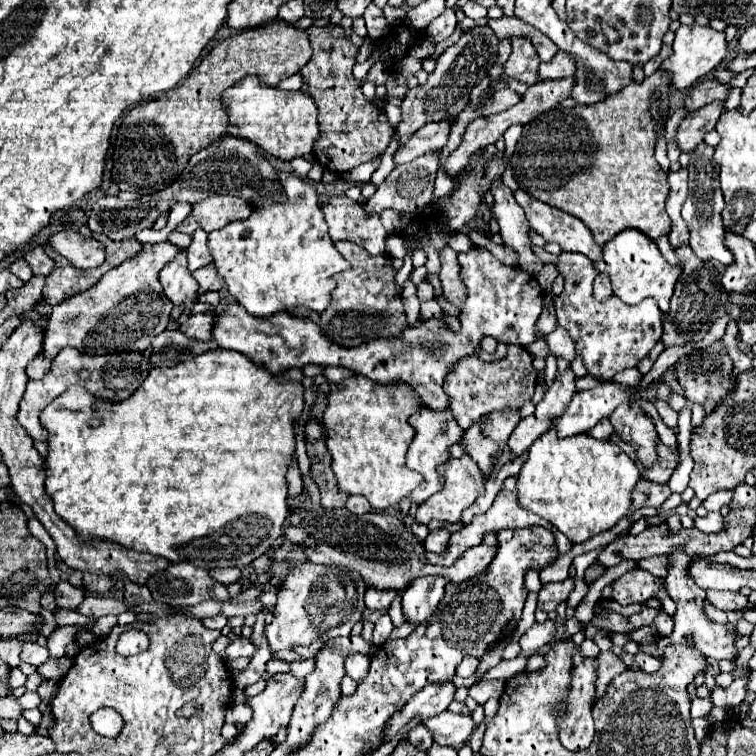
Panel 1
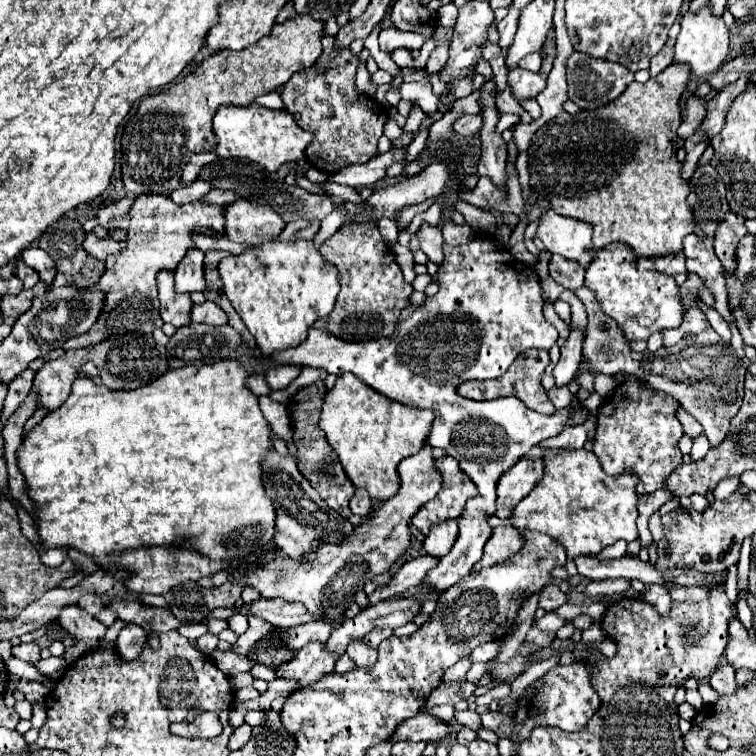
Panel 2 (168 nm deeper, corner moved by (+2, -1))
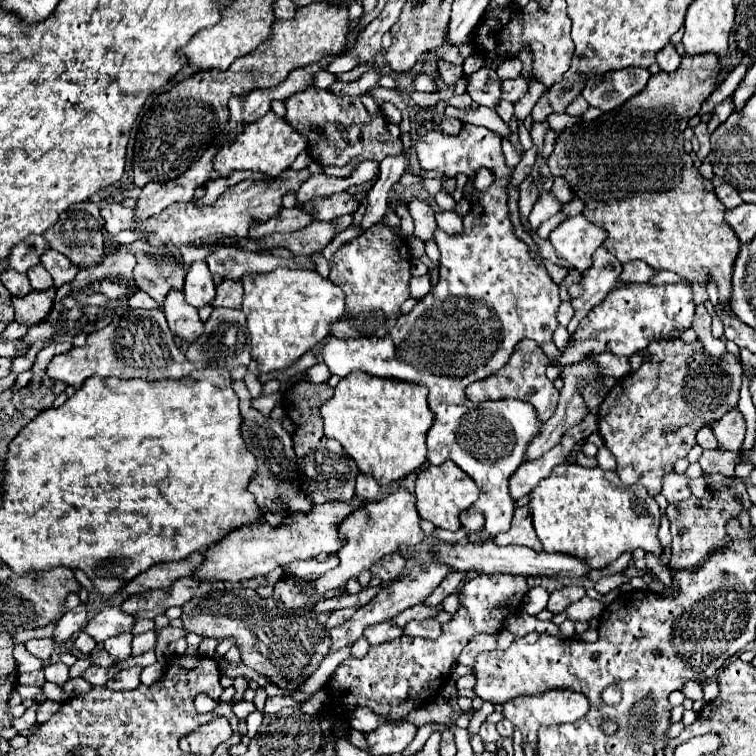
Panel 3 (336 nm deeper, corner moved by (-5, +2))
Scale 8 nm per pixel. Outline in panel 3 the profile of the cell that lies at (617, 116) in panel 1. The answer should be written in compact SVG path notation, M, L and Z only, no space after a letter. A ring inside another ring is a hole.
M705 53L699 57L685 55L675 73L659 71L657 75L653 75L649 79L645 89L641 93L637 93L635 97L631 97L623 107L603 113L595 121L589 121L589 123L583 121L583 123L577 123L577 125L567 127L561 133L557 133L555 149L549 155L549 169L551 169L553 177L561 177L567 181L575 199L581 199L585 203L583 215L607 231L607 239L605 239L603 247L607 251L615 253L615 257L621 263L641 259L659 271L661 269L675 271L681 277L689 279L691 283L707 283L709 277L715 277L717 287L719 287L721 305L729 305L727 299L731 293L733 261L739 253L741 243L723 219L725 209L713 193L713 183L699 175L697 167L693 165L691 155L683 147L683 141L685 141L683 131L687 129L687 121L699 113L701 103L713 93L717 73L719 73L719 59L715 55L711 55L711 53ZM609 139L611 139L611 145L619 145L619 149L623 149L623 153L619 153L617 157L611 155L609 151L601 153L603 151L601 145L607 143ZM635 139L641 143L639 153L637 153L639 157L635 157L633 153L627 153L629 143Z

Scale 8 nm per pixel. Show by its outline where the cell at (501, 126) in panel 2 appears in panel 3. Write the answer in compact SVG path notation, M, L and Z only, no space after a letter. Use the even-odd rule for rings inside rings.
M543 93L537 105L533 107L533 121L545 121L549 115L551 115L551 105L547 101L547 93Z

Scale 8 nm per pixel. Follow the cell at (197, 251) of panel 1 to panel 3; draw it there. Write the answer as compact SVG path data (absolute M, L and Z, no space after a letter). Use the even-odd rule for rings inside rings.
M195 261L191 263L187 277L185 277L185 299L193 307L203 307L213 301L215 297L215 285L213 285L213 275L207 267L205 261Z

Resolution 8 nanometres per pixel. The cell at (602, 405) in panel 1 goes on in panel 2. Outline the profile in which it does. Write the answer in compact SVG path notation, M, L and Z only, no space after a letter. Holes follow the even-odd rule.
M474 238L472 242L460 244L460 246L446 246L446 244L444 244L444 260L442 260L440 266L438 266L438 286L440 286L440 290L438 290L436 296L426 298L424 304L420 304L420 306L408 306L408 308L404 308L404 310L400 312L400 318L398 318L398 324L396 324L396 332L394 332L390 338L378 338L378 340L368 340L368 342L362 342L362 344L354 344L354 342L338 340L338 338L332 336L328 330L316 330L316 328L312 328L310 334L308 334L308 338L304 340L304 344L296 346L296 348L288 348L288 350L284 350L284 352L276 352L276 356L270 358L270 360L272 360L272 362L278 362L278 364L296 364L296 366L322 368L322 370L326 370L328 374L334 374L334 376L340 376L340 374L344 374L344 372L352 372L352 374L358 376L362 382L366 382L368 386L372 386L376 392L380 392L380 394L384 394L384 396L388 396L388 398L392 398L392 400L398 400L398 402L402 402L402 404L416 406L416 408L430 408L430 410L434 412L436 418L434 418L434 424L432 424L432 432L430 432L428 444L430 444L432 448L442 448L442 450L446 450L448 456L456 458L458 464L460 464L460 470L466 472L466 476L468 476L468 478L476 484L476 488L478 488L478 496L474 496L472 500L468 500L466 506L464 506L464 510L462 510L462 514L460 514L460 520L458 520L458 524L460 524L460 536L458 536L456 544L452 546L452 550L450 550L446 556L438 558L438 566L432 568L432 570L426 574L426 578L424 578L430 588L438 588L438 590L442 592L442 590L454 586L454 584L456 584L460 578L464 578L466 574L470 574L472 566L482 558L482 548L484 548L486 540L492 536L492 528L488 526L488 518L494 516L494 512L496 512L496 482L498 482L498 478L500 478L508 468L512 468L518 460L522 460L532 446L536 446L536 444L540 444L542 440L552 438L552 436L556 436L560 430L564 430L564 428L568 426L568 420L570 420L570 408L576 408L576 406L568 406L568 408L564 408L564 410L556 410L556 414L552 414L552 416L546 416L546 414L538 414L538 412L530 410L522 400L516 400L516 398L498 398L498 400L492 400L492 402L470 402L470 400L462 398L462 396L456 392L456 386L462 384L462 382L502 376L502 374L508 370L508 366L516 360L516 356L518 356L520 352L524 352L524 350L528 350L528 348L544 348L544 350L550 350L552 344L556 342L558 332L556 332L556 328L554 328L550 322L546 322L546 318L544 318L544 314L542 314L544 298L542 298L540 278L538 278L538 274L536 274L532 268L522 268L520 262L518 262L506 248L502 248L496 240L490 240L490 238Z

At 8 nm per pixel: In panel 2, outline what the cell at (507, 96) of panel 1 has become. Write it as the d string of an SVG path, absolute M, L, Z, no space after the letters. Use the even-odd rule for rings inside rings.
M464 114L454 122L454 132L460 136L476 136L480 132L480 116L478 114Z

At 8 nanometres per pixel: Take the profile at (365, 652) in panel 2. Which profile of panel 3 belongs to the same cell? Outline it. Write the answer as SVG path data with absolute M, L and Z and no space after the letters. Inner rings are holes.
M391 621L387 623L377 623L377 625L371 625L365 629L363 637L369 641L369 645L381 645L381 643L387 643L387 641L393 641L397 637L403 635L403 629L391 625Z

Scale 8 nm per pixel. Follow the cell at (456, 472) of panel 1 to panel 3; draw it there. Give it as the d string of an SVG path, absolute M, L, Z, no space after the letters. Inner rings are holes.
M445 461L439 467L431 465L417 477L415 493L417 493L417 511L419 511L421 519L431 521L435 527L457 531L461 527L459 513L469 509L477 501L479 487L453 461Z

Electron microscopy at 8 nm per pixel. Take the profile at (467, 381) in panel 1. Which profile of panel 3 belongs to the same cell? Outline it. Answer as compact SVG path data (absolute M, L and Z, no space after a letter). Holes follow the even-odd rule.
M523 339L515 347L515 353L513 353L511 361L501 371L497 371L495 375L491 375L487 379L471 383L465 389L465 393L471 401L489 401L489 399L495 401L495 399L507 399L507 397L529 401L537 409L539 419L547 421L555 413L555 407L557 407L557 401L559 401L559 391L555 389L555 385L545 375L547 365L549 365L549 355L545 355L535 341Z

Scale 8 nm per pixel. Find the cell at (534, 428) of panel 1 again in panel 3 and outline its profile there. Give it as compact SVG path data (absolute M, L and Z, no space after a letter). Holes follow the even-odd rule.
M599 247L593 255L593 265L581 273L579 287L583 287L581 297L571 297L571 305L575 309L575 315L571 323L567 325L569 335L575 335L575 329L579 327L581 319L587 317L587 313L599 305L607 293L615 287L617 279L621 275L621 263L603 247Z

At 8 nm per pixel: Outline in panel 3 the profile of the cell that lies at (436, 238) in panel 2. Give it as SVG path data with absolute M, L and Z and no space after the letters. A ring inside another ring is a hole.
M411 199L409 213L415 219L415 231L413 231L413 235L417 239L425 241L425 243L431 241L433 233L437 229L437 223L435 223L435 211L429 207L429 203L425 203L421 199Z

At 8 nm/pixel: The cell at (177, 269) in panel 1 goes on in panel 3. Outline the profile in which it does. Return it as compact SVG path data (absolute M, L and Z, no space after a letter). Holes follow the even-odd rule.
M171 289L167 301L163 301L163 311L169 323L171 333L179 335L185 341L195 341L203 333L203 321L193 305L189 305L183 297L183 291Z

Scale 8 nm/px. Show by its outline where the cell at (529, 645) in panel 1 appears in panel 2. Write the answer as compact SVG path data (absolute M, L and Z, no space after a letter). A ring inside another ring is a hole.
M546 612L544 618L536 620L536 626L538 626L540 630L554 630L554 632L556 632L556 630L560 630L566 622L568 622L566 618L560 618L560 616L554 614L554 612Z

